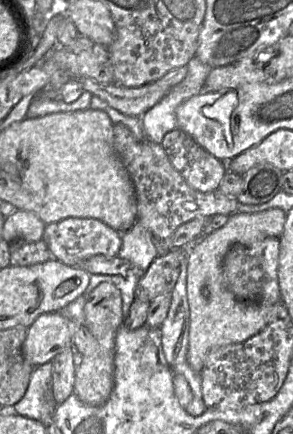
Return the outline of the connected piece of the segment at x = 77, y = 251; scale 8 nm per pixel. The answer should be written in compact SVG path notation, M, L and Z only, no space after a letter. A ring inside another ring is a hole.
M69 217L46 224L42 240L52 258L68 266L79 266L82 261L94 255L117 256L122 245L121 234L98 219Z

